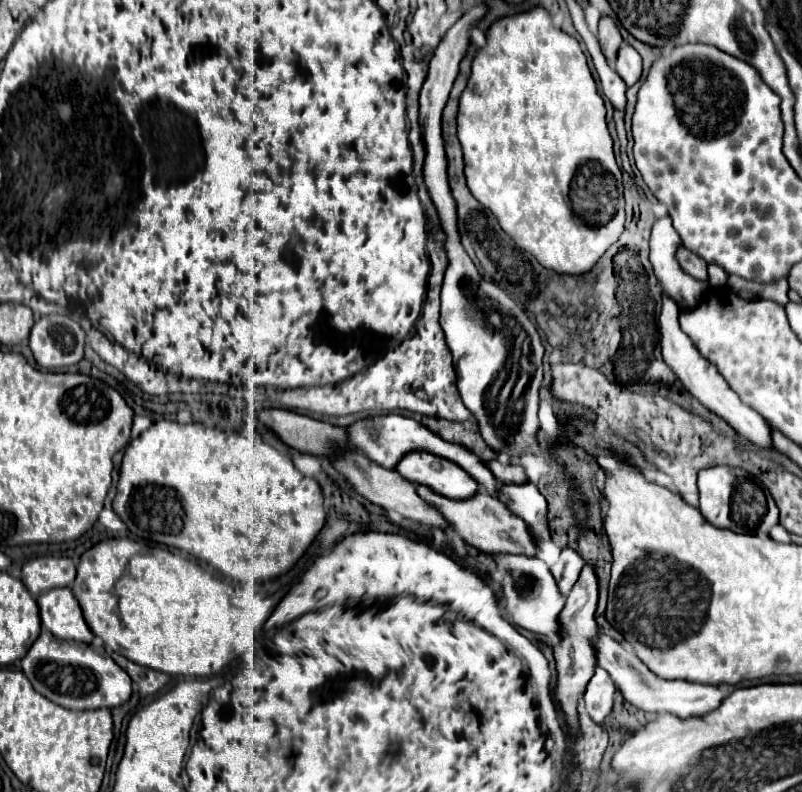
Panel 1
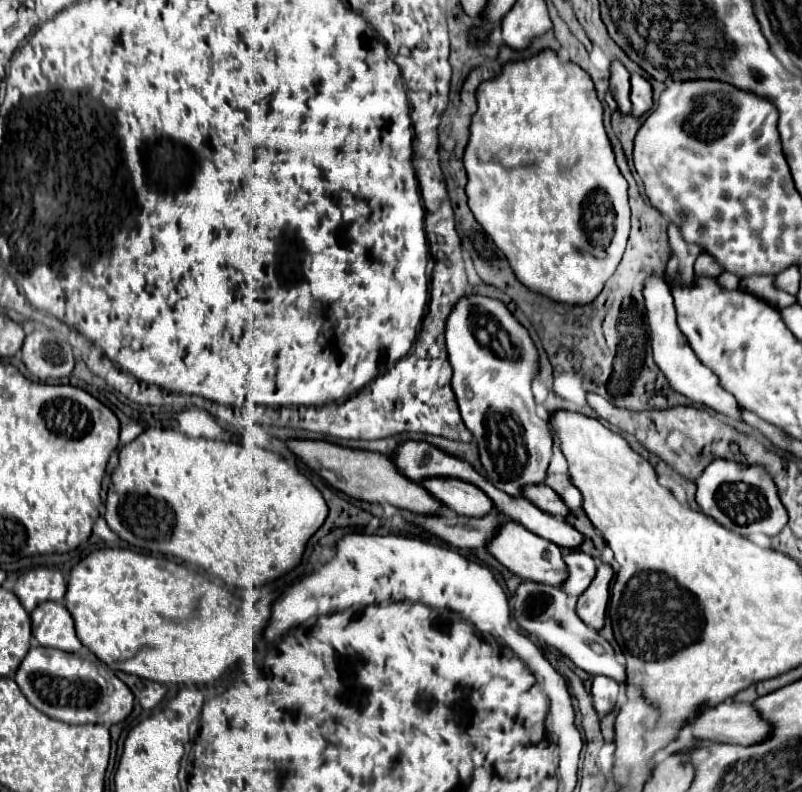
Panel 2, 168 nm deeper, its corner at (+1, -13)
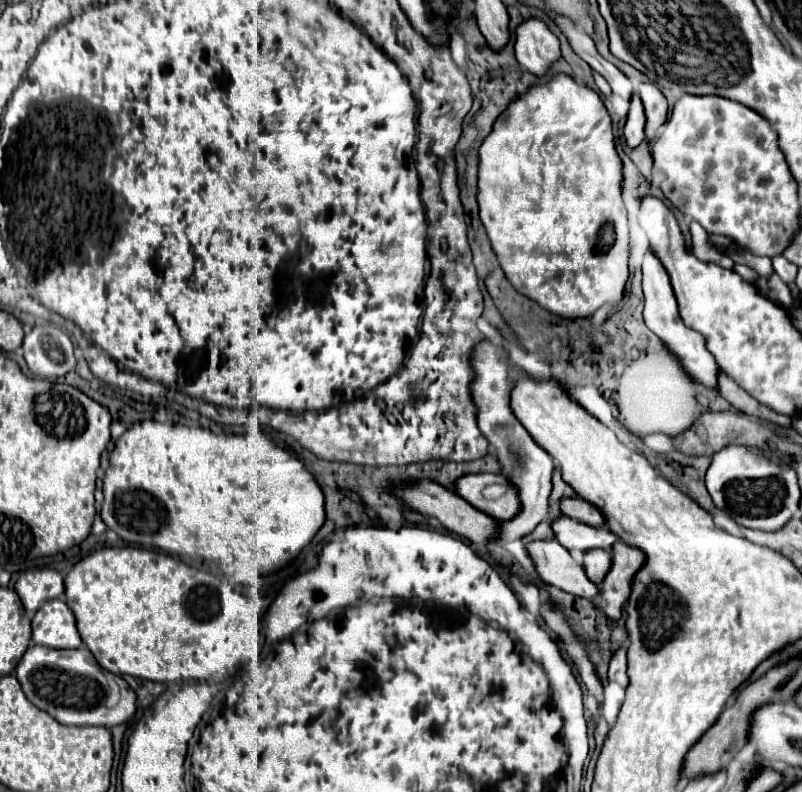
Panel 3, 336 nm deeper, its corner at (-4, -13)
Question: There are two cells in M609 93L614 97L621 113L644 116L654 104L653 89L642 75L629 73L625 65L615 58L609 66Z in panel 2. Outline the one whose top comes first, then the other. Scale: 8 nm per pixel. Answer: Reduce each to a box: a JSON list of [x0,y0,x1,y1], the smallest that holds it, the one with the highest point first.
[[609,58,631,113],[631,74,654,116]]

